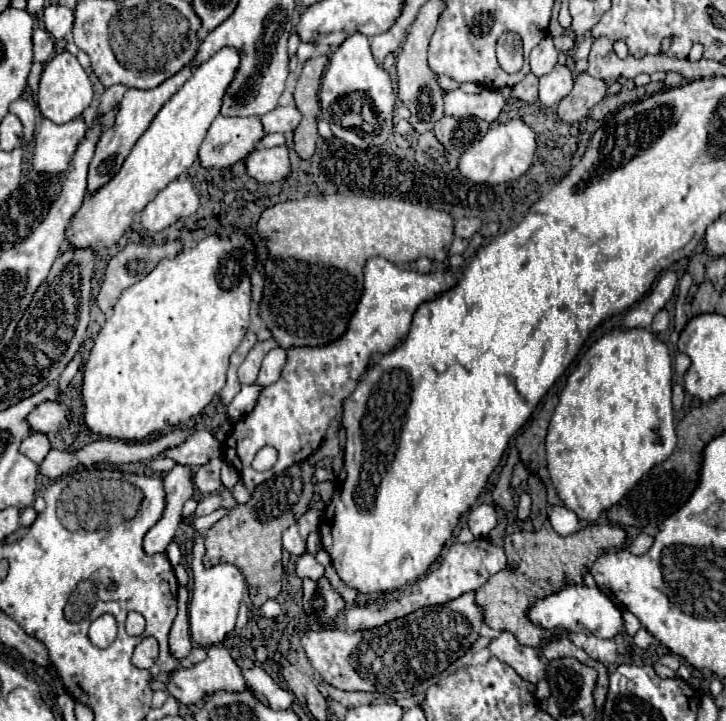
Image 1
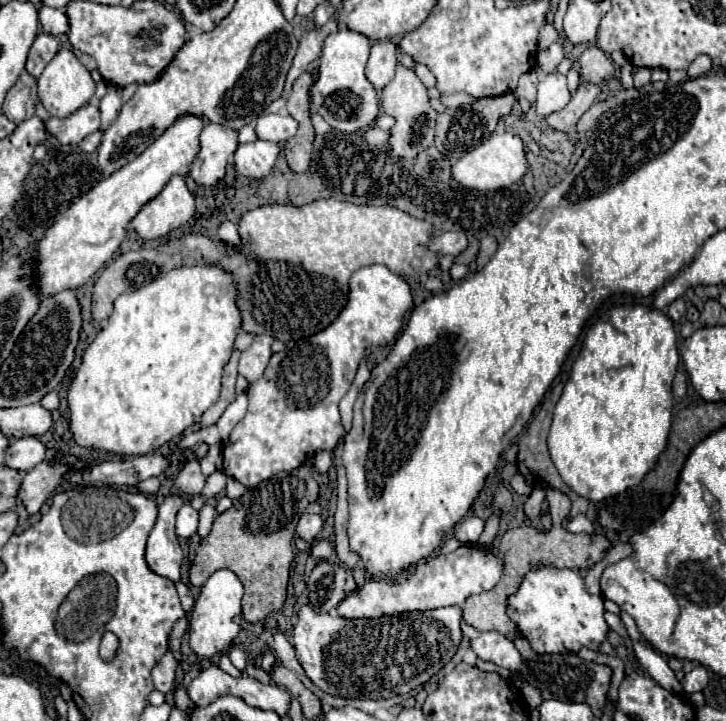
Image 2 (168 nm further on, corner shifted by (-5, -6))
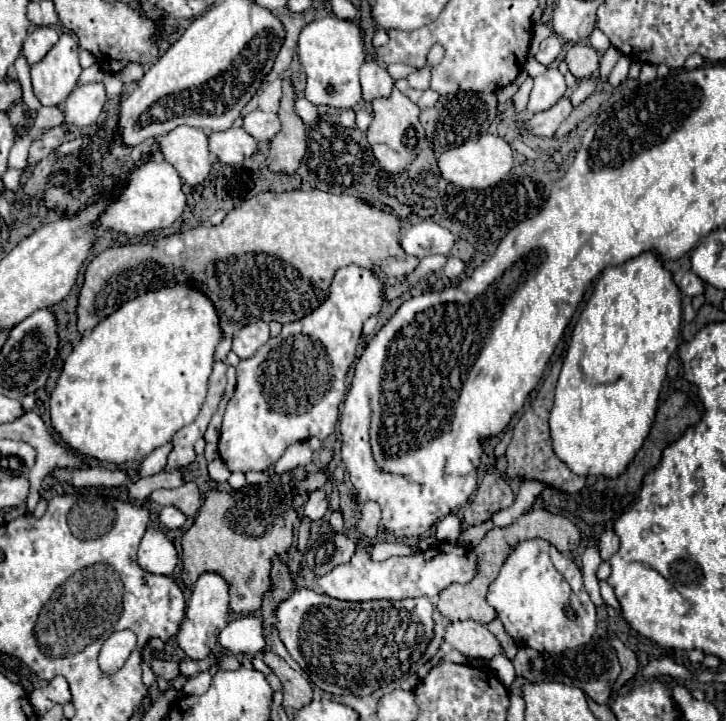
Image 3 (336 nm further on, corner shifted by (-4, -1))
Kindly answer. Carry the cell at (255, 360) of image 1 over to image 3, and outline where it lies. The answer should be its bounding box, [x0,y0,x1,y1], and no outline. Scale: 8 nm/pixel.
[232,321,270,359]

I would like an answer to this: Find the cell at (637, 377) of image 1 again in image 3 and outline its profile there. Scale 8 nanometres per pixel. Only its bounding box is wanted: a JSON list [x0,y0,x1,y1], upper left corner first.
[550,251,680,477]

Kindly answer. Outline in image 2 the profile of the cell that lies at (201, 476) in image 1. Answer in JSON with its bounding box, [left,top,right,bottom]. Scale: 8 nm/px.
[173,460,207,494]

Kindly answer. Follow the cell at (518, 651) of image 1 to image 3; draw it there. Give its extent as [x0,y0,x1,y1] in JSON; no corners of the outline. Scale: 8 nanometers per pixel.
[444,621,502,659]

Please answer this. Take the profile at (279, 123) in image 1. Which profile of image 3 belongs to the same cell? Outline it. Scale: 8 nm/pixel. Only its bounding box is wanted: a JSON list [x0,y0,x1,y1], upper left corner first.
[242,111,280,141]

